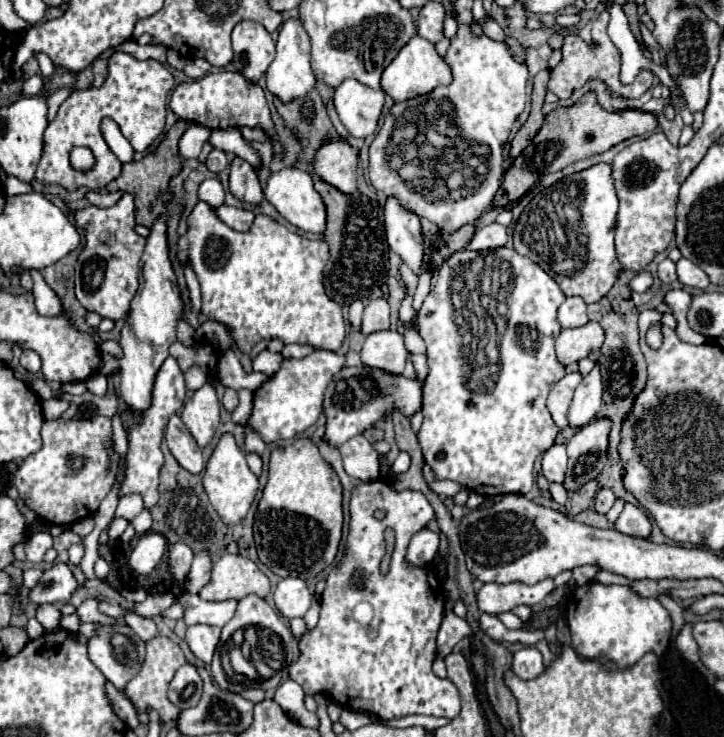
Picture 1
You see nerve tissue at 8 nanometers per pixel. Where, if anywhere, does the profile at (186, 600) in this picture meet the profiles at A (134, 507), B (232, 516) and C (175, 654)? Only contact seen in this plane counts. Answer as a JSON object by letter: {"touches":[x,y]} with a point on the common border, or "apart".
{"A":"apart","B":"apart","C":"apart"}

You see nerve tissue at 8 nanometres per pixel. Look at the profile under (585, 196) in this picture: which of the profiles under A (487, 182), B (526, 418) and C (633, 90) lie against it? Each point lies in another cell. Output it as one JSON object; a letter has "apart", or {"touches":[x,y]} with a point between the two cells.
{"A":"apart","B":{"touches":[542,269]},"C":"apart"}

